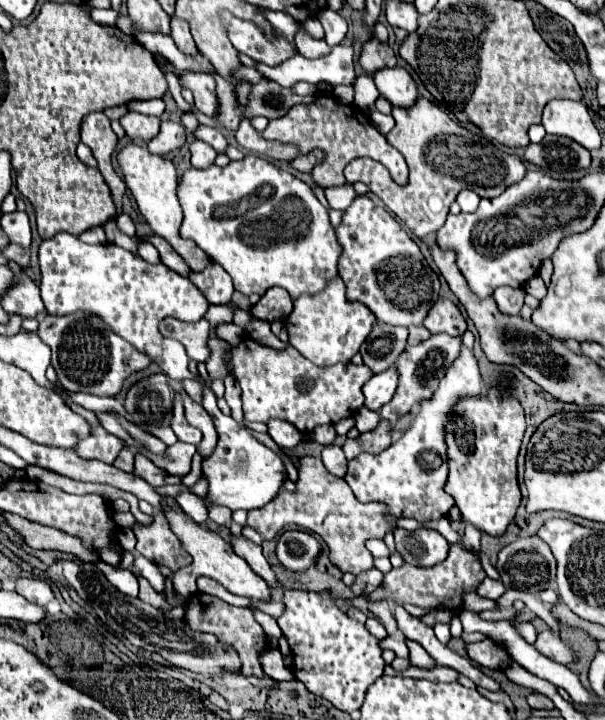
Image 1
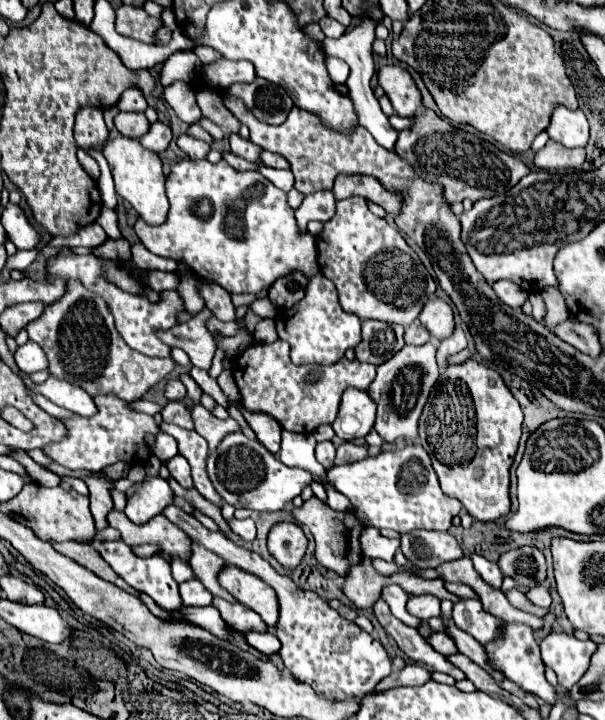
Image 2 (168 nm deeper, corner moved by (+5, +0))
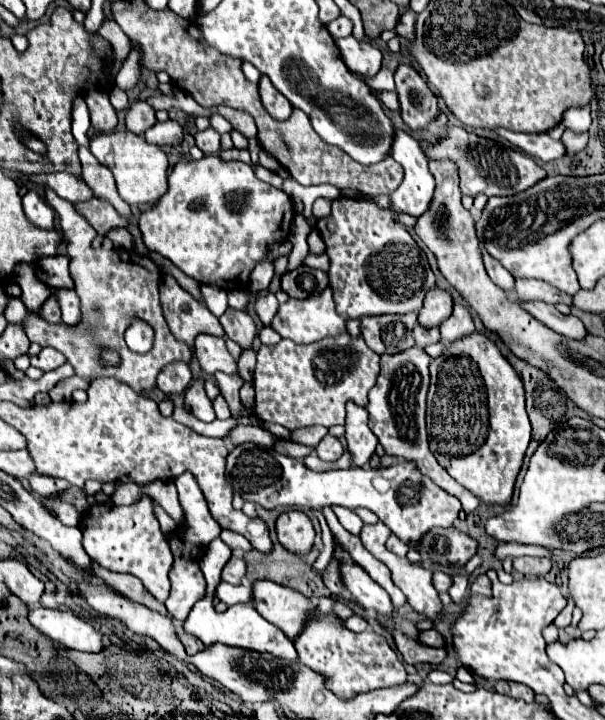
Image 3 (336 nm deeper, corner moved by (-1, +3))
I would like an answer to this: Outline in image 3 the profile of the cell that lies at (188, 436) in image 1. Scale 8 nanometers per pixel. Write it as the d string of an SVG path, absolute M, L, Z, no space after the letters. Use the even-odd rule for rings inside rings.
M203 377L195 379L191 383L191 387L187 389L185 393L185 409L191 411L197 419L209 423L216 419L213 407L211 407L211 401L209 397L205 395L205 389L203 389Z

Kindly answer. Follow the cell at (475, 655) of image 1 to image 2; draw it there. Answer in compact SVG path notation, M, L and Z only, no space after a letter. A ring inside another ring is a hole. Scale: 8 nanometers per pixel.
M435 632L435 634L431 634L431 638L427 638L427 642L429 642L437 652L441 652L443 656L457 654L457 652L455 652L455 642L453 642L451 636L447 636L445 632Z

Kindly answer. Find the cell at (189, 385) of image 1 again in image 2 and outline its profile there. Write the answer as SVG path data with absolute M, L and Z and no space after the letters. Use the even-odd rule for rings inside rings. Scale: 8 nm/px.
M171 380L167 384L167 388L165 388L165 396L169 400L185 400L187 398L187 390L185 390L185 386L183 386L181 380Z

